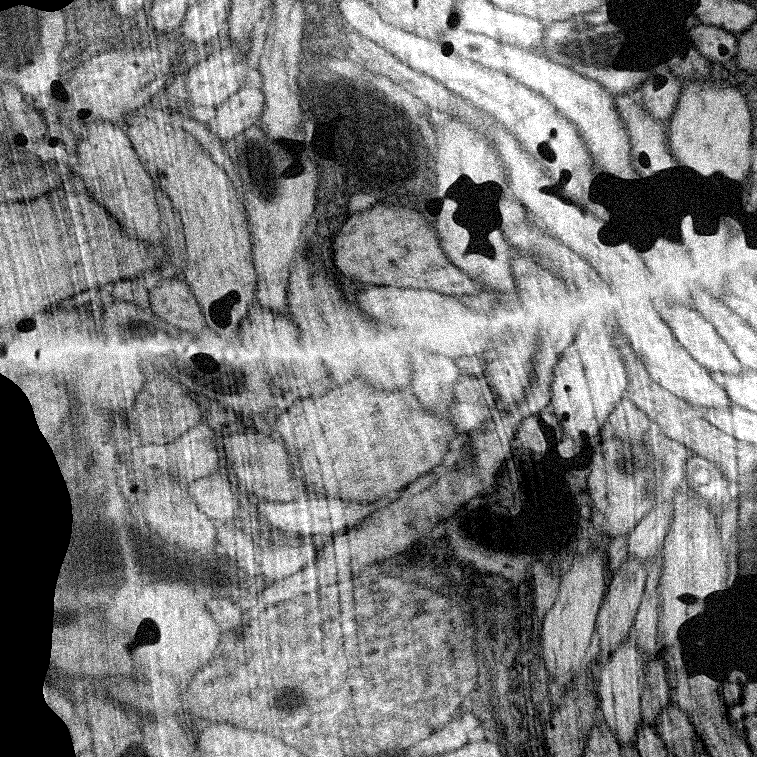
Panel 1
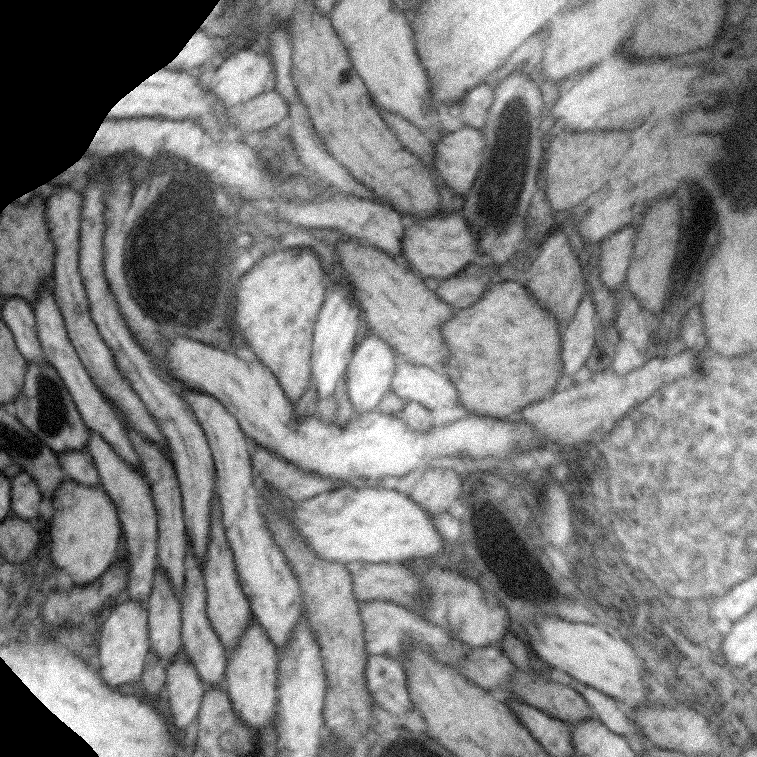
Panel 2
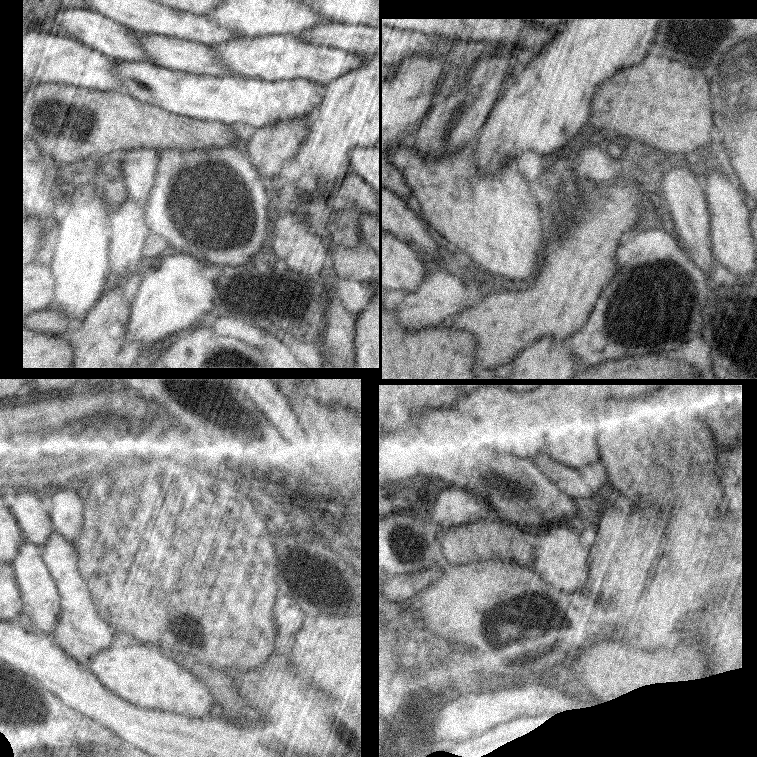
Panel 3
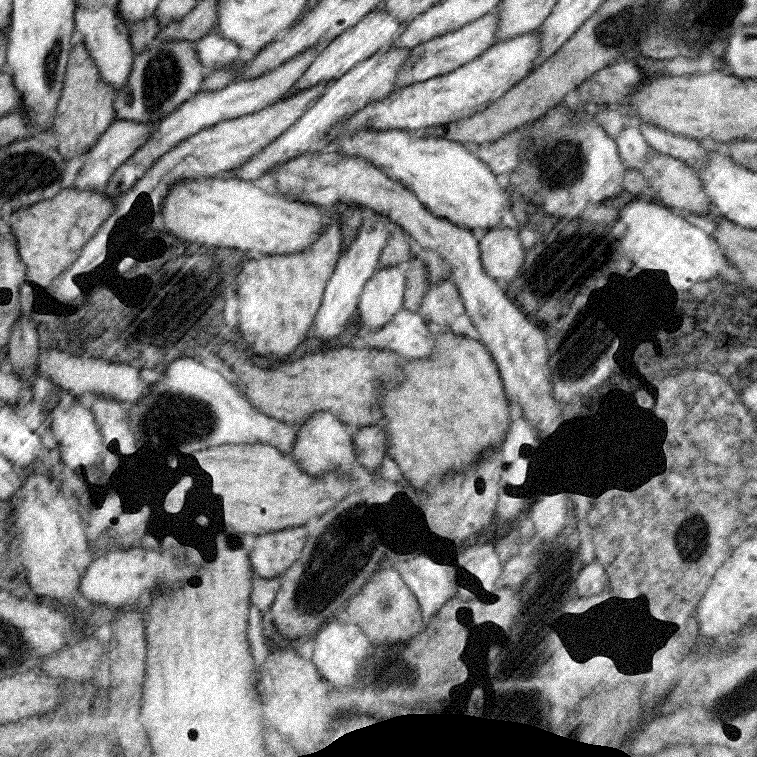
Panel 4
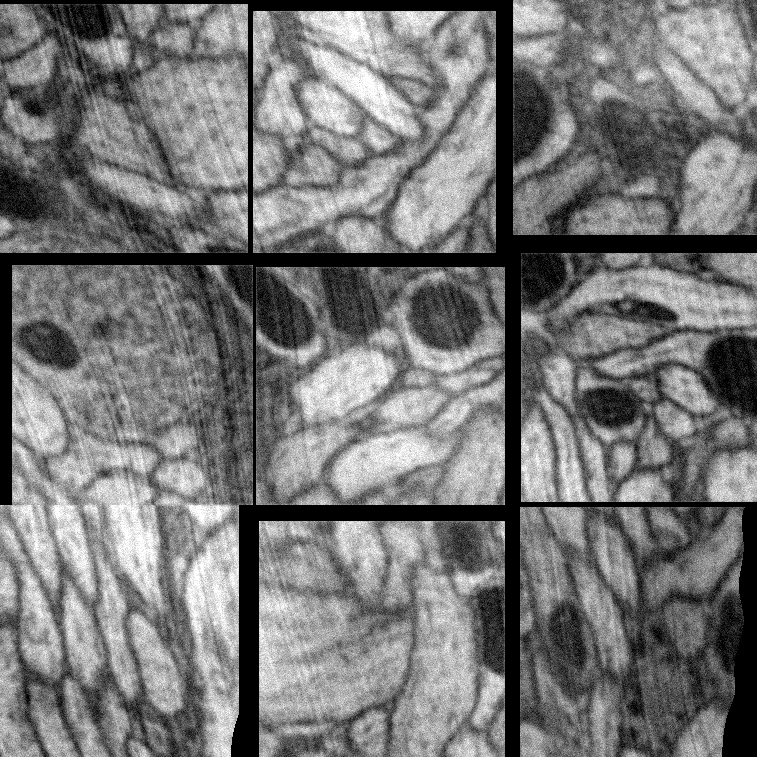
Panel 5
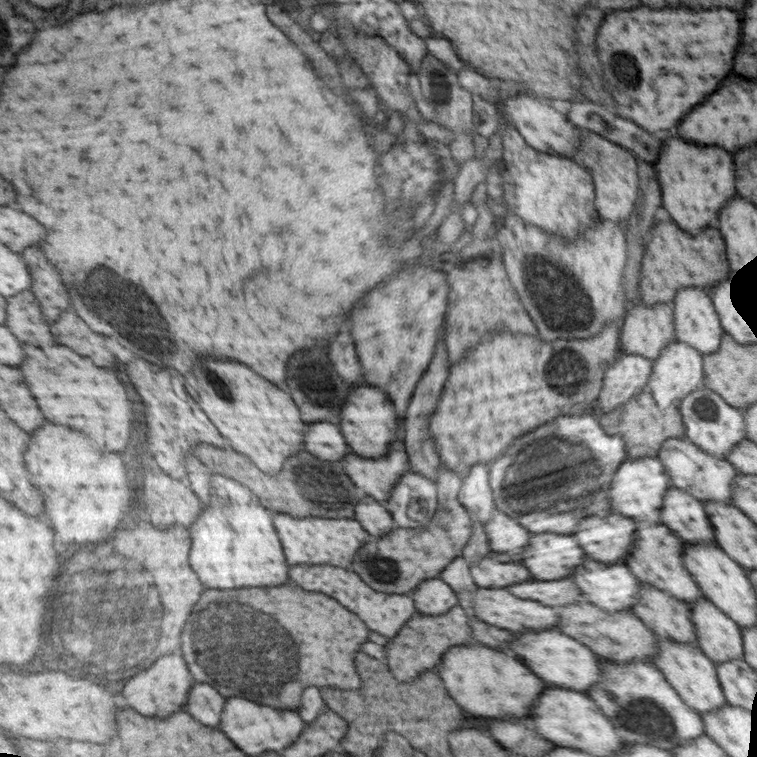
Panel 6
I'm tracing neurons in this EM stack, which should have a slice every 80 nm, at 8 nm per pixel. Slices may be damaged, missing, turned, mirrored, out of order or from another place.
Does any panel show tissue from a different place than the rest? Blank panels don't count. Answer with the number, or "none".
6

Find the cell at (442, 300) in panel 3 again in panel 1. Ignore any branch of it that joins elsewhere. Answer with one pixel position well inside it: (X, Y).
(433, 387)

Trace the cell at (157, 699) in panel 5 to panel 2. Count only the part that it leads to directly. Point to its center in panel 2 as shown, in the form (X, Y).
(122, 641)

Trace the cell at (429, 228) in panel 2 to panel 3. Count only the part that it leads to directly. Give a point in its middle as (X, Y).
(541, 370)

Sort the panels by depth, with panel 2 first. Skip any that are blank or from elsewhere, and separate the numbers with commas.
2, 1, 4, 5, 3

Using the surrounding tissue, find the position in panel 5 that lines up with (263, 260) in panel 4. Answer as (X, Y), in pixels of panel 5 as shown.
(658, 225)

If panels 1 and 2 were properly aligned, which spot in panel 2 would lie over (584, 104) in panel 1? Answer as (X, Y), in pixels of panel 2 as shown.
(104, 427)

